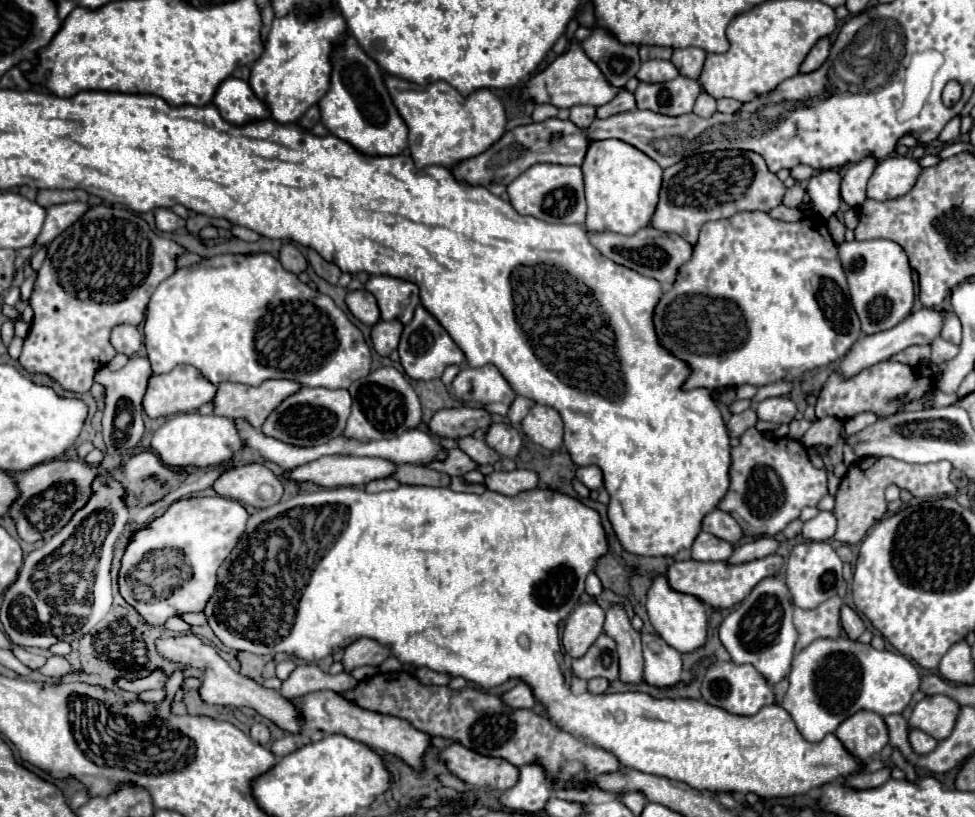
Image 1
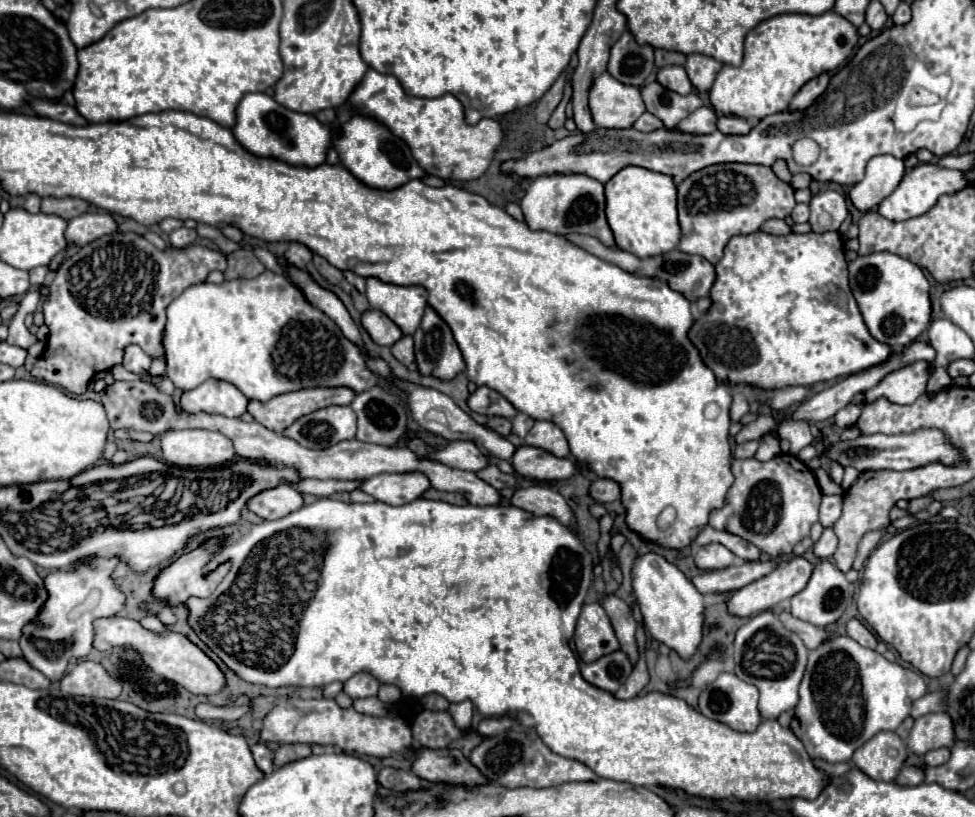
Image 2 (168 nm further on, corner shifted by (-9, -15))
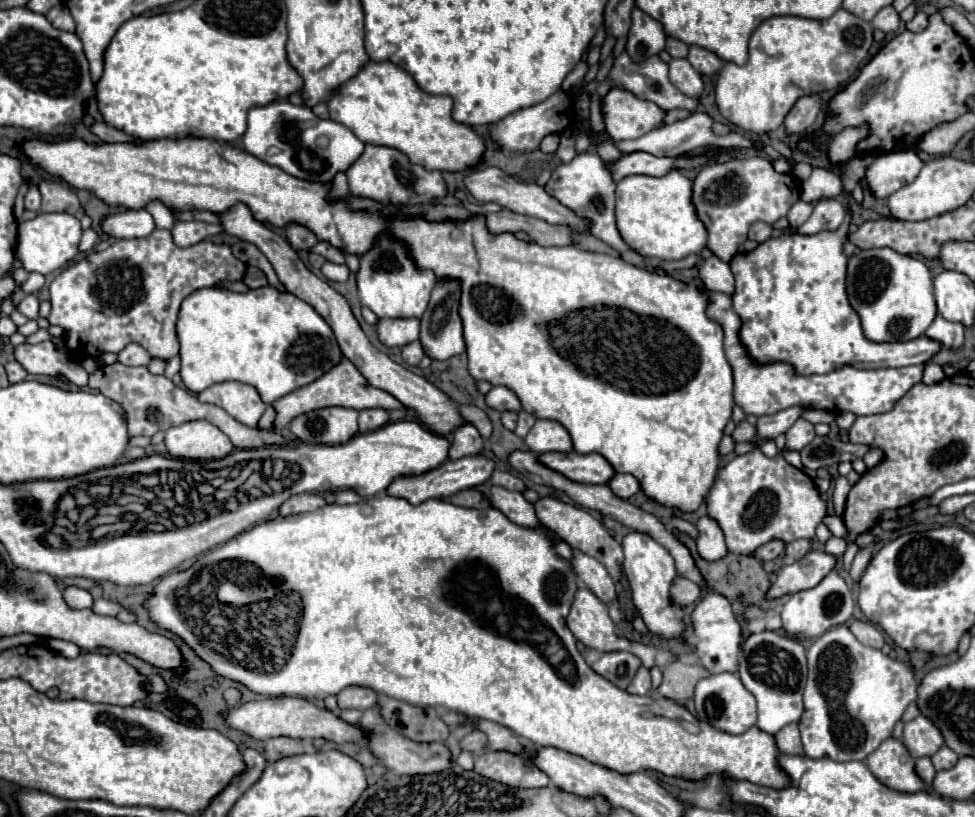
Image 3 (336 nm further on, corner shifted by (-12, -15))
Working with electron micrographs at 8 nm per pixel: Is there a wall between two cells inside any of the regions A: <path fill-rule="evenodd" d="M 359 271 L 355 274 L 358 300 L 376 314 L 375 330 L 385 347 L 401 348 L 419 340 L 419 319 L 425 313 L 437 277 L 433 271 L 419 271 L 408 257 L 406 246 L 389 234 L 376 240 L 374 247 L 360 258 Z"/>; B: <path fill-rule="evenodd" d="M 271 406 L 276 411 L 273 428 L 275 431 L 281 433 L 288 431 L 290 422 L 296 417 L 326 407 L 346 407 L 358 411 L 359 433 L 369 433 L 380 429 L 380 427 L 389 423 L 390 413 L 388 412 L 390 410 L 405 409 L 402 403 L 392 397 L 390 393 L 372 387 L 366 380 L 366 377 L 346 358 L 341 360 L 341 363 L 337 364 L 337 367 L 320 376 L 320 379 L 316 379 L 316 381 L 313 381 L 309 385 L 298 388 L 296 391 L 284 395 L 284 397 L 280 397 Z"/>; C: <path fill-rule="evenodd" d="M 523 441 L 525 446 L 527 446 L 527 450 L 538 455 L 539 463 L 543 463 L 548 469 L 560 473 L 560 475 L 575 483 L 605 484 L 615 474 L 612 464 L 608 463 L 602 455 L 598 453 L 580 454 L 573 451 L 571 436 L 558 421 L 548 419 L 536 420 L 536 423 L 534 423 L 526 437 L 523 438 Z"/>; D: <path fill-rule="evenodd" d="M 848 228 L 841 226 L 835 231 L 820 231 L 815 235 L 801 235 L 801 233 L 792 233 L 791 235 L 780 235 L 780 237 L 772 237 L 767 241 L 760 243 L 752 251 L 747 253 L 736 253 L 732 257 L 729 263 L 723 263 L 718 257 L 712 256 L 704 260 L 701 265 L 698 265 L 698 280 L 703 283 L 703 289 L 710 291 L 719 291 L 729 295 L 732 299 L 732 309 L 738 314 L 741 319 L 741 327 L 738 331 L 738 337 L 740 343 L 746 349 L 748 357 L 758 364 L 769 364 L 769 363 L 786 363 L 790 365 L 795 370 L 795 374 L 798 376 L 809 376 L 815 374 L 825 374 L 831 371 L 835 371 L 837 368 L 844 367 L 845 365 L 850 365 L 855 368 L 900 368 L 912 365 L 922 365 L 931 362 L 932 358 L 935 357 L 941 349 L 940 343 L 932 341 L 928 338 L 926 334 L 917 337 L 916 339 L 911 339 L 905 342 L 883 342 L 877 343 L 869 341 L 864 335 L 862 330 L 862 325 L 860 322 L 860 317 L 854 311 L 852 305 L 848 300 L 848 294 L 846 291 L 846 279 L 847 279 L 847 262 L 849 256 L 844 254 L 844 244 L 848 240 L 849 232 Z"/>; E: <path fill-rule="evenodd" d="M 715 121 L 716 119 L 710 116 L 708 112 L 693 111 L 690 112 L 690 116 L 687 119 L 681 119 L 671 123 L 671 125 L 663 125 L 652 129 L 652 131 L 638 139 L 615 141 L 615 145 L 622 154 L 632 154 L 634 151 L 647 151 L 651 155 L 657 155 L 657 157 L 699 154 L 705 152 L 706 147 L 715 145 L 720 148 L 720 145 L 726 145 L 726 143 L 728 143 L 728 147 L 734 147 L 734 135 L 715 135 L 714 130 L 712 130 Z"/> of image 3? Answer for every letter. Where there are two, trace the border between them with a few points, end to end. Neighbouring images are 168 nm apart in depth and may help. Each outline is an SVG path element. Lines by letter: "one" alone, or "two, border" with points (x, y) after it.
A: two, border (378, 318), (415, 317), (418, 319)
B: two, border (388, 411), (379, 406), (373, 406), (362, 408), (359, 412)
C: two, border (572, 450), (563, 453), (548, 451), (538, 456)
D: two, border (729, 263), (729, 269), (734, 279), (734, 289), (729, 296)
E: one

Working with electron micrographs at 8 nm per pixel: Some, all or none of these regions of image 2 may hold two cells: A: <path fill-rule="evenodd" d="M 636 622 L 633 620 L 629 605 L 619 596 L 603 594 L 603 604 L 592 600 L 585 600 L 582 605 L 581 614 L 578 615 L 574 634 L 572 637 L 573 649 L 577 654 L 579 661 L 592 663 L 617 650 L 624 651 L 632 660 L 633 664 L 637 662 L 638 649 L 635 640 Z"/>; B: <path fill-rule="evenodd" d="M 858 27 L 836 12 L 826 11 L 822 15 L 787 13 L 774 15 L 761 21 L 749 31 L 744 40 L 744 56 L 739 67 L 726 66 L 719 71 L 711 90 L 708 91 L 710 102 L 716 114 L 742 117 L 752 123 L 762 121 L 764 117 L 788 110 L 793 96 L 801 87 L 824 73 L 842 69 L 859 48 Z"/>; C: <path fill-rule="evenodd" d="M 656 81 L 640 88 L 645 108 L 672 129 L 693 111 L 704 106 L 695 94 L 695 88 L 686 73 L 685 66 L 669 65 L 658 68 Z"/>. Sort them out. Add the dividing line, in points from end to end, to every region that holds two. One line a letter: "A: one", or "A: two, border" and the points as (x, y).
A: two, border (602, 605), (611, 623), (620, 649)
B: one
C: two, border (656, 81), (679, 94), (694, 93)

